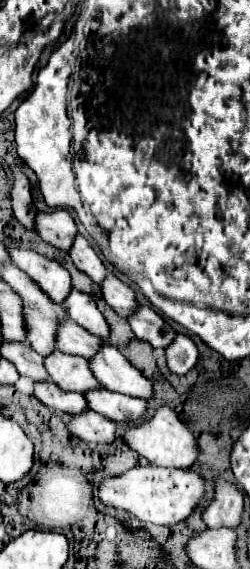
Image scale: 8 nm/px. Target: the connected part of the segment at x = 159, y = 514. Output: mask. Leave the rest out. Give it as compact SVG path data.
M136 466L120 476L104 478L98 486L98 498L106 508L124 510L136 516L140 522L152 522L172 526L184 522L196 504L204 498L204 482L198 474L178 468L160 466Z

